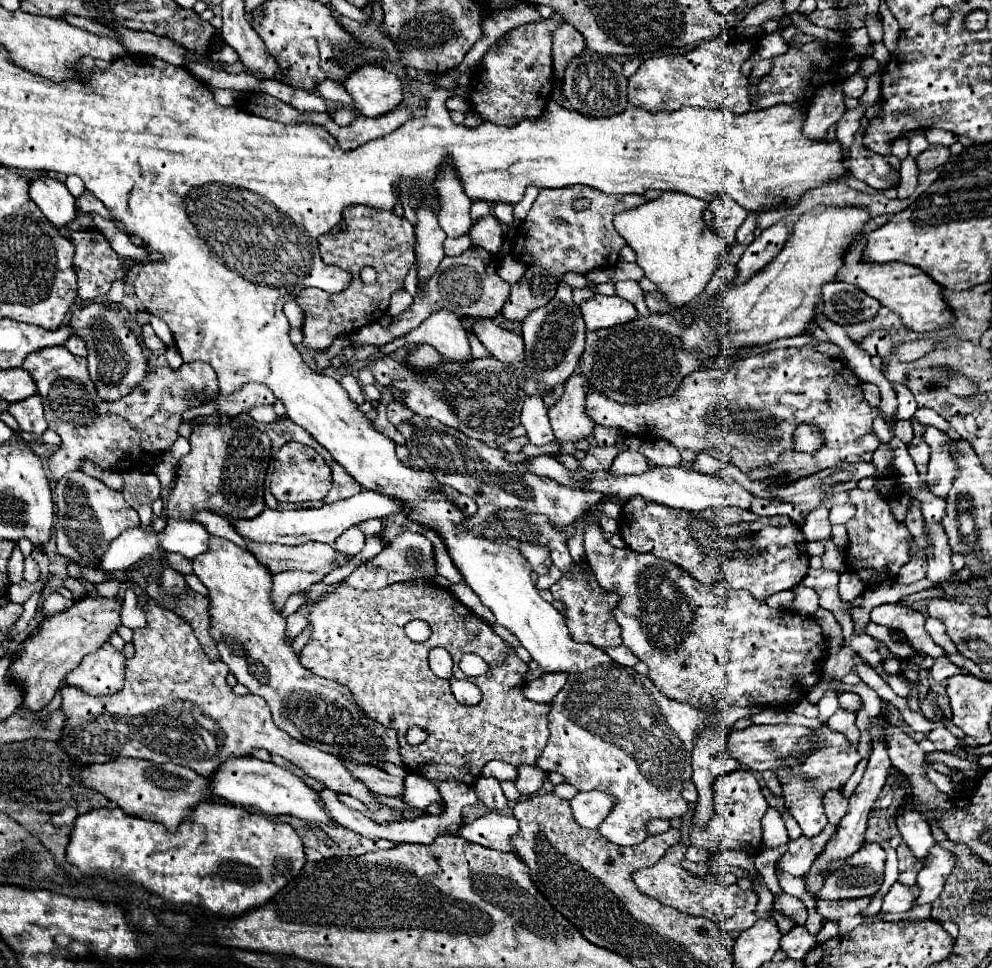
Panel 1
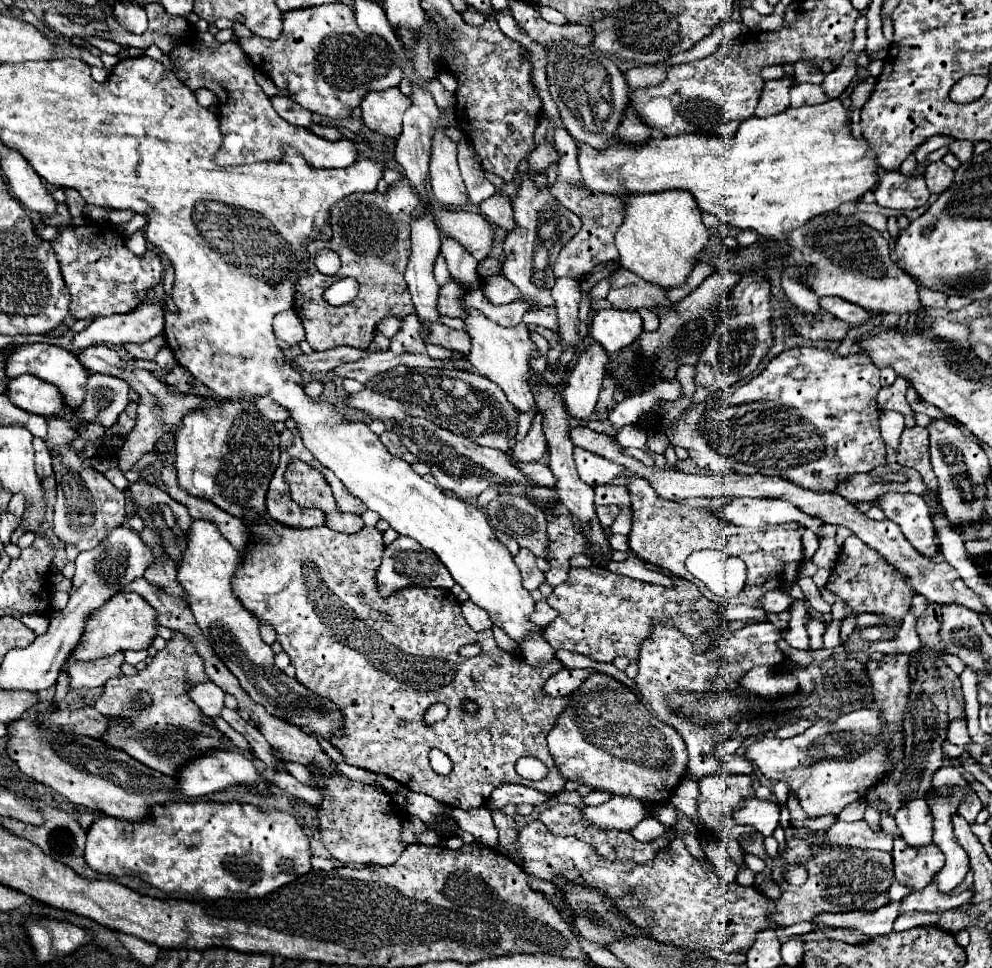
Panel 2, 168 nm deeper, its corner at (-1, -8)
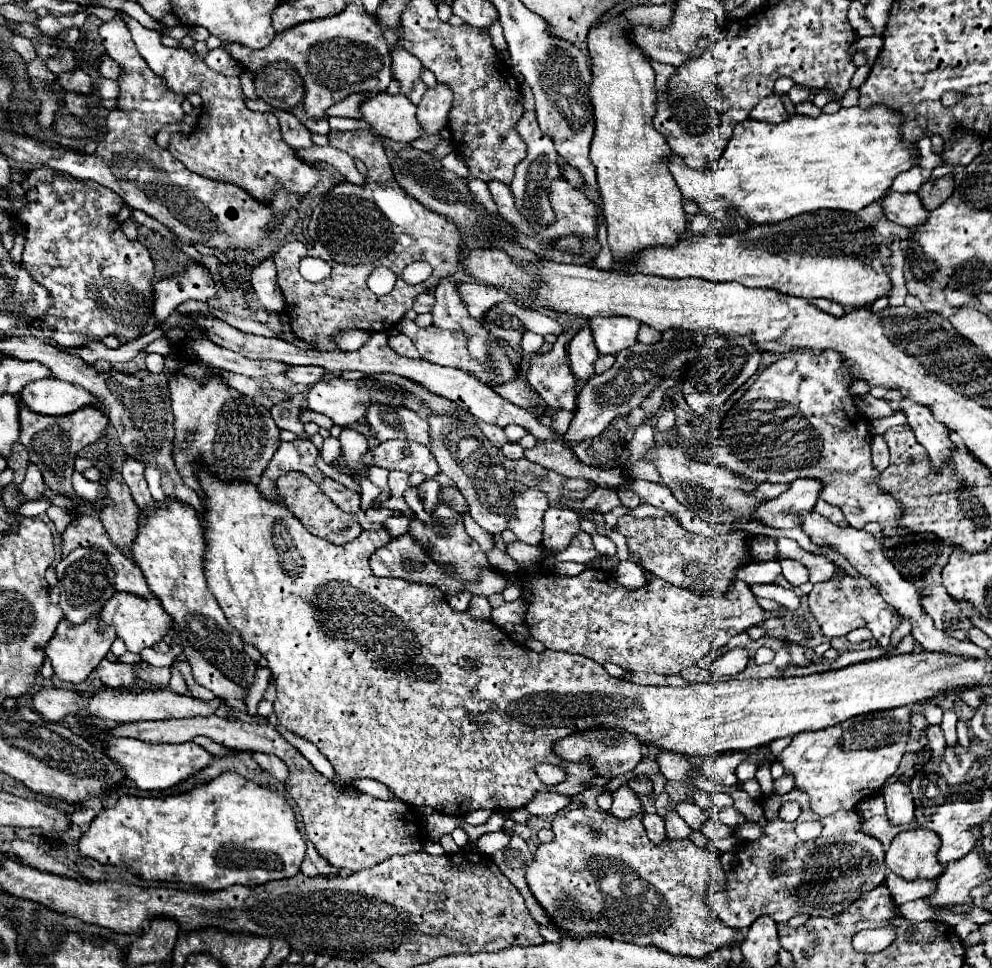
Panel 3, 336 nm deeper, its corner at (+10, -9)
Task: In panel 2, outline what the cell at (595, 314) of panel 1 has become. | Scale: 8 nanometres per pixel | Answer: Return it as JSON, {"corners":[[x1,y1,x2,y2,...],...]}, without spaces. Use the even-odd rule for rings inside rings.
{"corners":[[604,309,596,311,590,323,590,335,608,353,616,353,628,347,642,333,642,319,636,311,628,309]]}

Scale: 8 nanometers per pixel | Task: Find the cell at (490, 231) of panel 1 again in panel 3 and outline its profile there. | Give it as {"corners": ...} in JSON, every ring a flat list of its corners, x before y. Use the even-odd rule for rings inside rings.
{"corners":[[331,130,329,144,337,150,347,152,351,158,359,158,367,166,365,184,355,186,349,182,341,182,341,184,333,186,331,192,323,196,323,200,317,204,317,208,311,214,311,220,307,226,307,234,311,236,311,246,307,246,303,242,287,242,273,256,273,262,277,268,277,284,283,290,283,296,287,302,285,312,289,314,291,330,297,338,313,344,319,350,335,350,337,346,333,342,333,336,335,336,335,332,341,332,341,330,369,330,369,332,381,330,381,332,385,332,385,330,391,330,393,326,397,326,401,322,401,318,405,316,405,312,411,308,413,298,417,294,421,294,425,290,435,290,437,282,441,278,447,278,459,270,459,266,461,266,459,258,461,258,461,250,463,250,461,234,455,224,445,222,443,216,427,210,415,198,411,198,405,190,401,190,397,186,389,160,387,160,387,154,385,154,385,146,379,140,379,136,375,136,369,130,357,130,357,132],[305,256,315,256,315,258,325,260,331,266,331,276,317,284,307,282,299,274,299,262],[415,260,429,262,433,266,433,274,427,282,423,282,419,286,407,286,401,278,401,272,407,264,411,264],[379,266,387,266,397,274,397,284,391,290,391,294,387,294,387,296,373,296,373,292,365,284,365,280,373,272,373,268,379,268]]}

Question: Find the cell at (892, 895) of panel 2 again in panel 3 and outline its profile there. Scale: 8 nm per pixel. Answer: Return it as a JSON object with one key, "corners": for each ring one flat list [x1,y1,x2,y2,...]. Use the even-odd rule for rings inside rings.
{"corners":[[889,872,887,878,885,878,885,884,889,886,893,902,897,906,933,894,933,880,913,880,913,882,907,882,907,880,895,876,893,872]]}

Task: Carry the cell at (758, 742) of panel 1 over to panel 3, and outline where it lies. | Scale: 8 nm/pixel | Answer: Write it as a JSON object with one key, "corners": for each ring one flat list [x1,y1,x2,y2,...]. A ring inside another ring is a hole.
{"corners":[[909,706,869,712,825,730,793,736,793,742,777,760,787,772,793,772,795,786,811,796,811,810,819,816,829,816,839,808,853,808,883,788,905,754,911,728]]}

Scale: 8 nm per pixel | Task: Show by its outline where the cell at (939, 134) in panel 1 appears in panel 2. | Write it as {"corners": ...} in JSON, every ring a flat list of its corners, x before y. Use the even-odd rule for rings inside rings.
{"corners":[[952,141,948,147,950,147,950,151,954,151,954,155,958,155,958,159,962,163,968,161,972,155,972,141]]}

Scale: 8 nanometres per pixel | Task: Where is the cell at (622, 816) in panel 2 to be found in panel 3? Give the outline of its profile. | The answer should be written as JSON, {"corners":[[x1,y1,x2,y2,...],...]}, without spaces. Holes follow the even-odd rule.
{"corners":[[621,786,613,794,613,806,611,806,609,812,615,818,625,820,625,818,633,818,639,812,643,812,643,804,641,804,641,800,637,798,637,794,629,786]]}

